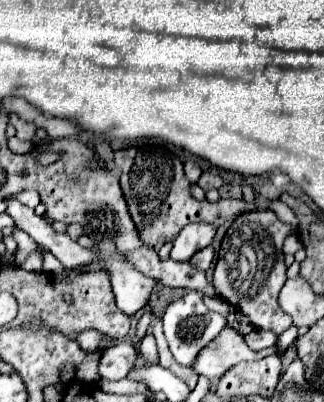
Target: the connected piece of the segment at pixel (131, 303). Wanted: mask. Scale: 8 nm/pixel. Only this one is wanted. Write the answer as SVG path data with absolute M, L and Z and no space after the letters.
M80 236L76 242L84 248L98 248L98 254L102 256L102 260L106 264L104 268L112 276L116 304L126 316L134 316L140 308L144 308L148 304L152 290L156 286L156 280L146 278L132 264L128 264L124 260L124 256L120 256L116 252L116 248L110 240L98 244L96 240L90 240L88 236Z

